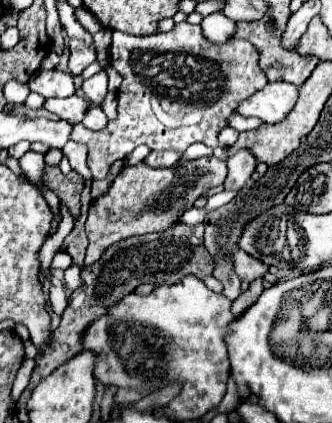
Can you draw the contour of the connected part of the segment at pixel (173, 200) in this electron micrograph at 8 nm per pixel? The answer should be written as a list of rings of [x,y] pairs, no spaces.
[[[204,156],[196,160],[180,160],[172,168],[150,168],[140,162],[136,166],[124,166],[114,178],[104,196],[96,198],[88,210],[86,236],[90,240],[84,266],[94,264],[102,252],[130,236],[142,236],[172,228],[180,216],[192,208],[194,200],[204,196],[210,188],[222,184],[226,178],[226,162],[216,156]]]

